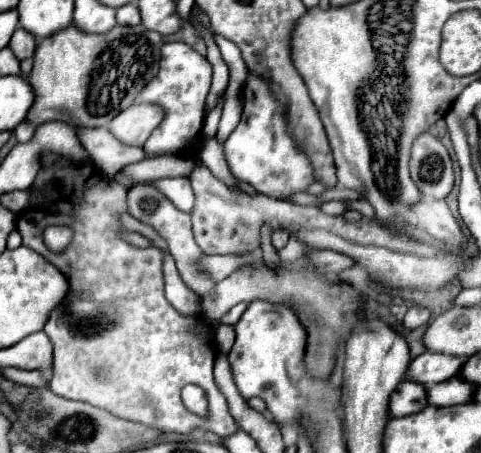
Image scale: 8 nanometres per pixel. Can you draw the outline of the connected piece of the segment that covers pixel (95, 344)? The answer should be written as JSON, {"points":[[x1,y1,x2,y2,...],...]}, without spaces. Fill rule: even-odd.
{"points":[[105,181,103,187,97,185,89,191,85,207,75,205,75,217,25,211,17,221,23,245,49,259,69,281,67,297,49,313,43,329,55,349,51,391,165,433,171,433,171,413,181,409,179,413,189,417,189,433,201,429,229,437,239,425,213,381,213,337,201,331,197,315,181,315,165,299,163,251,155,247,139,249,121,239,125,227,119,215,127,213,125,197,127,189,123,185],[49,225,73,227,75,237,65,253,57,255,45,247,41,235],[189,383,203,387,209,401,209,419,187,413,181,403,175,403,181,397,181,389]]}

